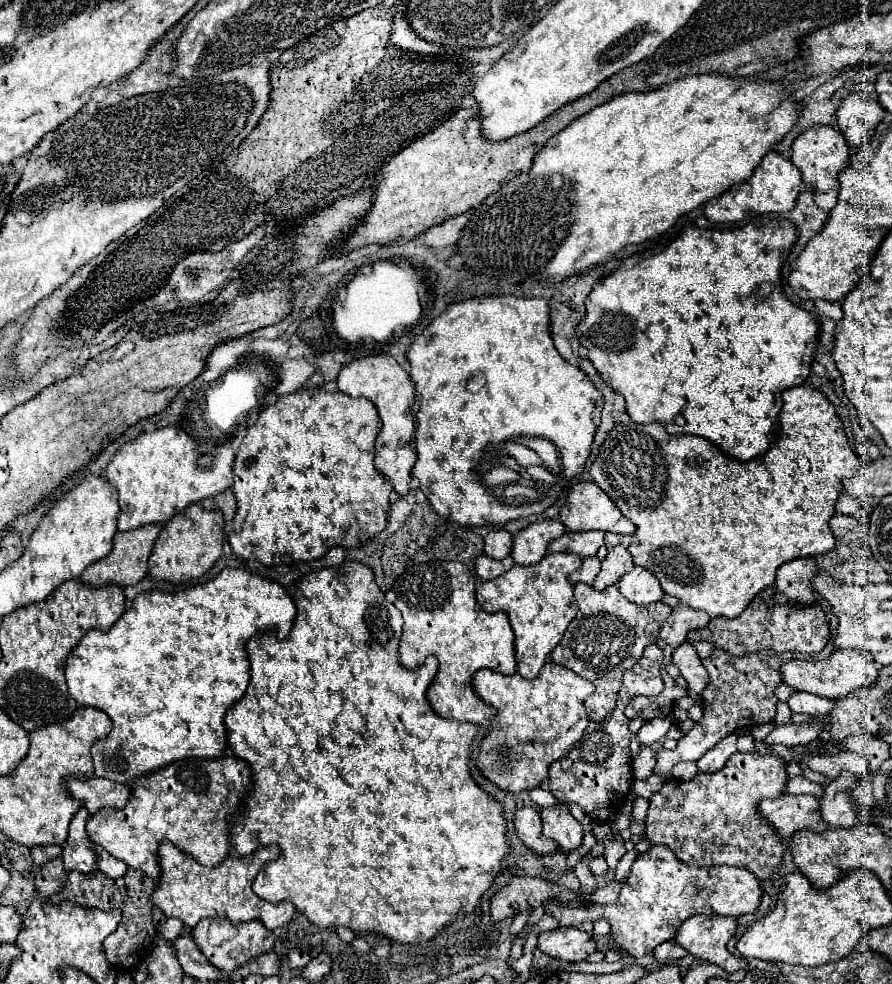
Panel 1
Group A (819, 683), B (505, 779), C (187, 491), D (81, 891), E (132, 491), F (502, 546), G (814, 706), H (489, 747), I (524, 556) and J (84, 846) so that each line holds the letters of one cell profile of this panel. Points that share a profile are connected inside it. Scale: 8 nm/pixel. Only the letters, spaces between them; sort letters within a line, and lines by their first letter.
A
B H
C E
D
F
G
I
J

